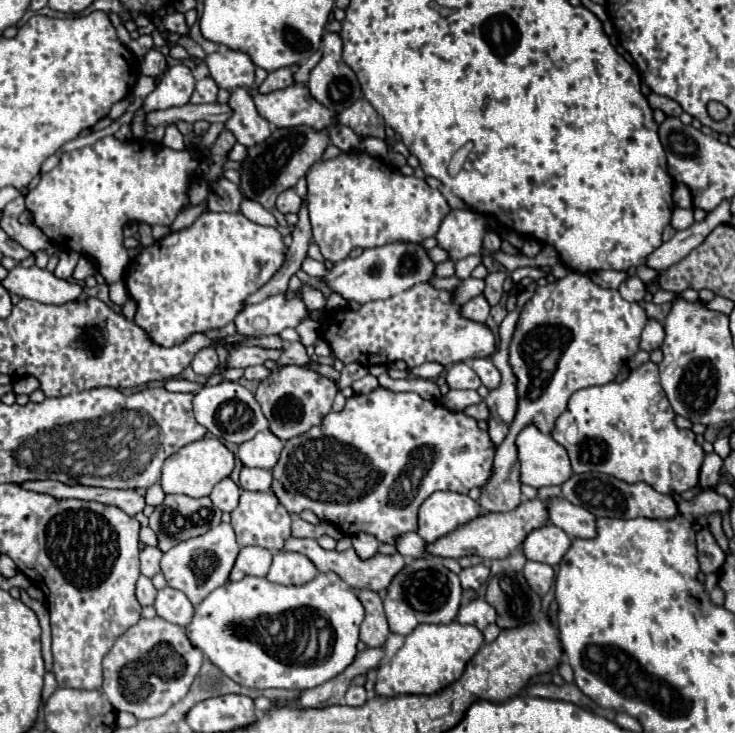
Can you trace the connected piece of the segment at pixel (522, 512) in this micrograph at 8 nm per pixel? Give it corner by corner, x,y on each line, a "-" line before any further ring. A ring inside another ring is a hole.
532,499
520,503
514,511
508,513
486,513
470,523
458,527
454,533
438,539
436,543
428,545
428,551
438,557
464,557
464,555
478,555
486,561
490,559
506,559
512,551
520,549
520,543
534,531
548,525
548,503
542,499

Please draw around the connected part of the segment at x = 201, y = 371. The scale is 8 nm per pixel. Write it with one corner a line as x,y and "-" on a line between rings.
204,347
202,351
196,353
196,357
192,359
192,369
198,375
212,375
214,369
218,367
218,355
214,351
214,347

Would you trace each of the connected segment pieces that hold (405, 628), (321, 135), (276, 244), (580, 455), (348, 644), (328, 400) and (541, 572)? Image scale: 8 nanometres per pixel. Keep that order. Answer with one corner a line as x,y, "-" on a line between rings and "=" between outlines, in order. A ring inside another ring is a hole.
412,559
392,579
384,599
384,611
392,633
408,635
420,623
452,623
462,601
462,585
456,573
448,571
440,559
=
294,127
294,129
274,129
270,137
256,145
248,147
248,155
242,161
240,167
240,191
246,199
258,201
264,209
272,211
276,197
292,189
300,177
306,175
306,171
322,159
324,149
328,147
328,133
326,131
314,131
310,127
=
202,213
190,227
174,231
154,245
142,249
138,257
130,261
126,273
126,287
132,299
138,303
136,323
148,331
154,343
172,347
198,331
220,329
234,321
244,307
244,299
258,291
284,263
284,241
274,227
258,225
246,219
242,213
=
652,361
642,363
638,369
634,369
628,379
624,379
622,383
606,383
600,387
586,387
576,391
570,401
566,411
558,417
556,427
552,431
554,441
558,441
562,447
566,447
570,461
572,461
572,469
574,473
590,473
590,471
598,471
598,473
606,473
612,475
620,481
626,483
648,483
650,487
654,487
660,493
666,495
674,495
674,493
684,493
692,487
698,485
698,477
700,477
700,467
702,467
702,459
704,459
704,449
696,443
696,435
692,429
678,429
676,423
676,413
672,411
662,387
660,387
660,375
658,375
658,365
-
570,425
578,427
578,445
570,445
564,439
564,433
-
582,445
586,445
588,449
582,451
=
336,573
316,575
304,585
278,585
260,577
244,577
238,583
226,583
212,591
196,609
186,635
222,673
232,681
252,689
290,689
304,691
334,679
352,665
358,655
360,623
364,605
-
328,629
328,649
320,649
320,633
=
288,365
288,367
282,367
280,371
272,371
270,377
258,385
256,401
260,403
262,413
270,421
270,431
278,439
288,441
296,435
306,433
310,427
320,425
324,415
332,409
332,401
334,401
336,393
338,393
338,389
336,389
334,381
330,381
310,369
302,369
298,365
=
528,561
524,565
524,577
526,577
528,585
532,587
532,591
536,591
540,597
546,595
550,591
550,587
554,585
554,569
546,563

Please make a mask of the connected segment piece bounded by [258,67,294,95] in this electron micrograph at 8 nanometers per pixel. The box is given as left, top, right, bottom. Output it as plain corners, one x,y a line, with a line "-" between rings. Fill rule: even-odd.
284,67
284,69
278,69
278,71
272,71
268,73
268,77
264,79
264,83
258,87
258,91
262,95
266,93
272,93
272,91
280,91
280,89
286,89
294,85
294,79
292,79
292,69
290,67

